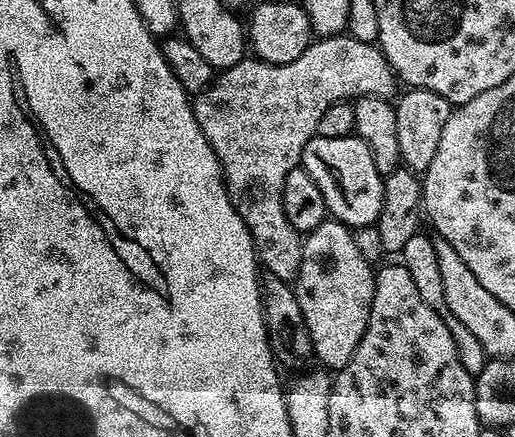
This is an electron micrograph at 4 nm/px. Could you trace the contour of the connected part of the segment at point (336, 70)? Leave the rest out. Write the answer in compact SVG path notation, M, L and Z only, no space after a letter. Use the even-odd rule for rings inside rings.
M338 35L314 40L291 63L272 65L258 59L241 60L230 69L218 72L212 85L192 98L195 119L221 164L225 193L253 237L265 273L290 283L296 282L301 266L303 237L295 227L291 227L291 223L287 223L287 215L283 211L283 183L287 175L291 175L291 171L300 166L303 147L315 136L319 119L337 102L349 103L356 98L368 96L388 98L393 89L393 81L395 74L376 44L368 45L354 37Z

